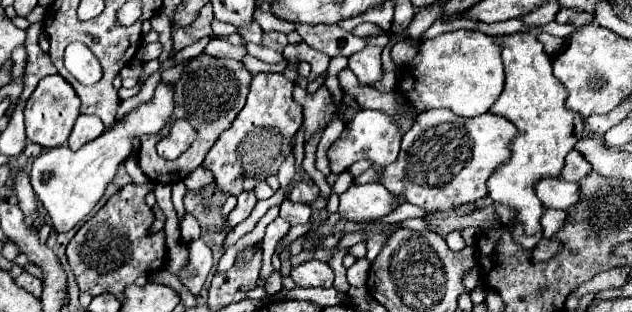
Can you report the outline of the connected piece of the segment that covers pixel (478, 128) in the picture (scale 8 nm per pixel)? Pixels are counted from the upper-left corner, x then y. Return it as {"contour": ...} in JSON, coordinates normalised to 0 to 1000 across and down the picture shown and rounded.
{"contour":[[[674,353],[674,359],[661,365],[655,404],[636,442],[633,494],[630,494],[627,519],[611,532],[601,583],[617,615],[639,622],[649,654],[668,667],[677,686],[680,679],[715,679],[715,673],[728,667],[731,654],[753,647],[772,622],[769,577],[775,571],[775,558],[782,558],[782,545],[788,545],[791,532],[797,532],[804,519],[807,462],[816,429],[820,429],[820,417],[807,385],[785,372],[778,359],[759,365],[753,378],[728,378],[728,372],[715,365],[712,353]]]}

